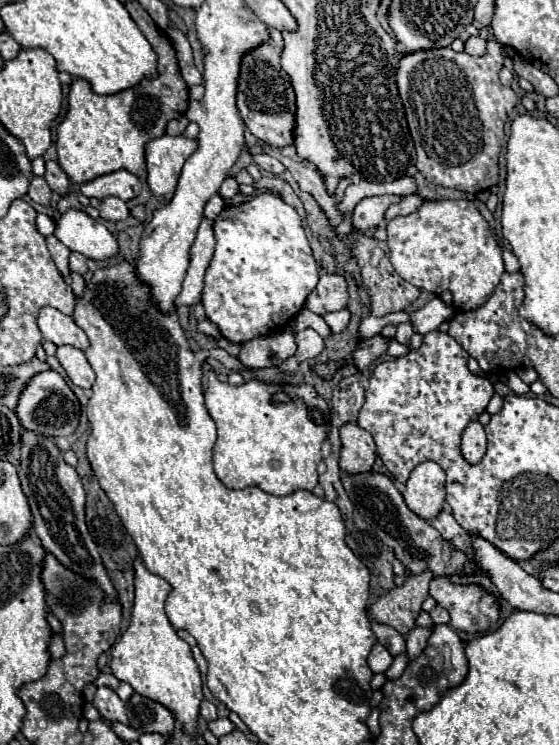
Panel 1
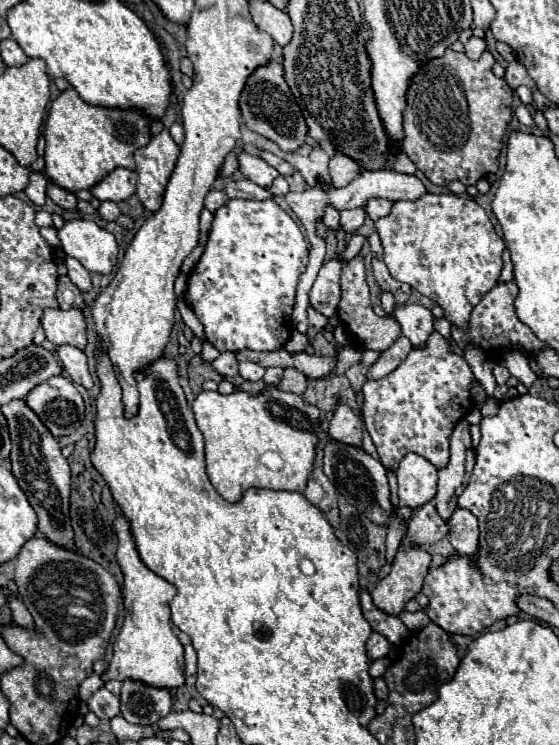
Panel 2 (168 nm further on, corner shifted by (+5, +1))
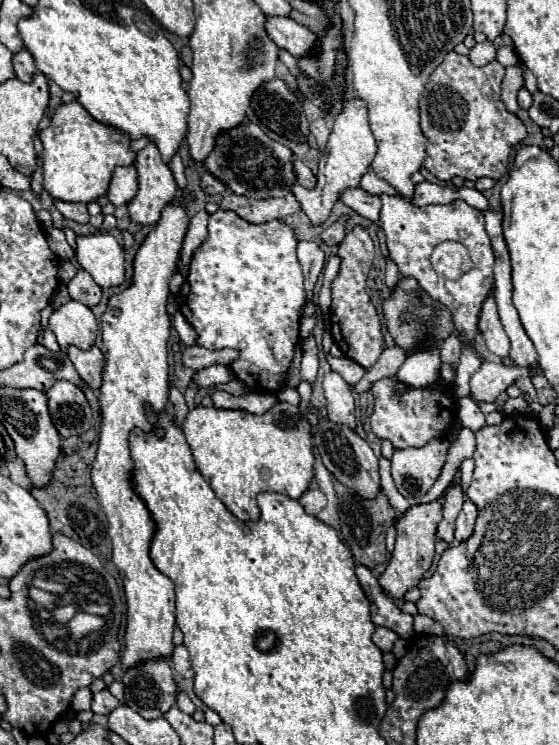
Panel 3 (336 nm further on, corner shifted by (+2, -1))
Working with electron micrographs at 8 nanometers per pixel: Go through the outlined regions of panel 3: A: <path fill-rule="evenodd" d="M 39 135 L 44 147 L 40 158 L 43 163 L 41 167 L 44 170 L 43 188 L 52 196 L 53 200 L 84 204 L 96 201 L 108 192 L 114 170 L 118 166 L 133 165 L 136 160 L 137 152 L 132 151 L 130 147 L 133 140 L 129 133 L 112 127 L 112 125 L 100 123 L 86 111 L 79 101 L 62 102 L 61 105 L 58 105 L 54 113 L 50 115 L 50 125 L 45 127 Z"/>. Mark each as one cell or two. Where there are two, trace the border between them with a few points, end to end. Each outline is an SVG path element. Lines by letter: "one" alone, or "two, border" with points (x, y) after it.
A: one

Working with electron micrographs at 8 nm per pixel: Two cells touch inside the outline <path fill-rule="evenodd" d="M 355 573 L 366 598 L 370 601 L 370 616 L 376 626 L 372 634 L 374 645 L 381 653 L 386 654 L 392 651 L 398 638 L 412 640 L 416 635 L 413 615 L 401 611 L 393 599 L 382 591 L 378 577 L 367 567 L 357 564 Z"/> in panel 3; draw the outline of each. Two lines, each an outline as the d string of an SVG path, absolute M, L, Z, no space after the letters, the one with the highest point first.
M357 564L355 573L366 598L370 601L372 623L378 627L391 629L398 638L412 640L416 635L413 628L413 615L401 611L401 608L392 601L393 599L382 591L378 577L367 567Z
M376 626L374 634L372 634L372 642L383 654L392 651L394 643L397 639L398 635L396 635L394 631L391 631L391 629L386 629L386 627Z

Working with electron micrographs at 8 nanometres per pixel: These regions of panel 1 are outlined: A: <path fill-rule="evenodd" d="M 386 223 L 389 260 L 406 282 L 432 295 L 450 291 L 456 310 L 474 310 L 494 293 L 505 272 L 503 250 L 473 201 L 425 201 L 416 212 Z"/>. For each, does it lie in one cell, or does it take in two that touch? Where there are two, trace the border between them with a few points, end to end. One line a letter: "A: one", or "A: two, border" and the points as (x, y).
A: one

